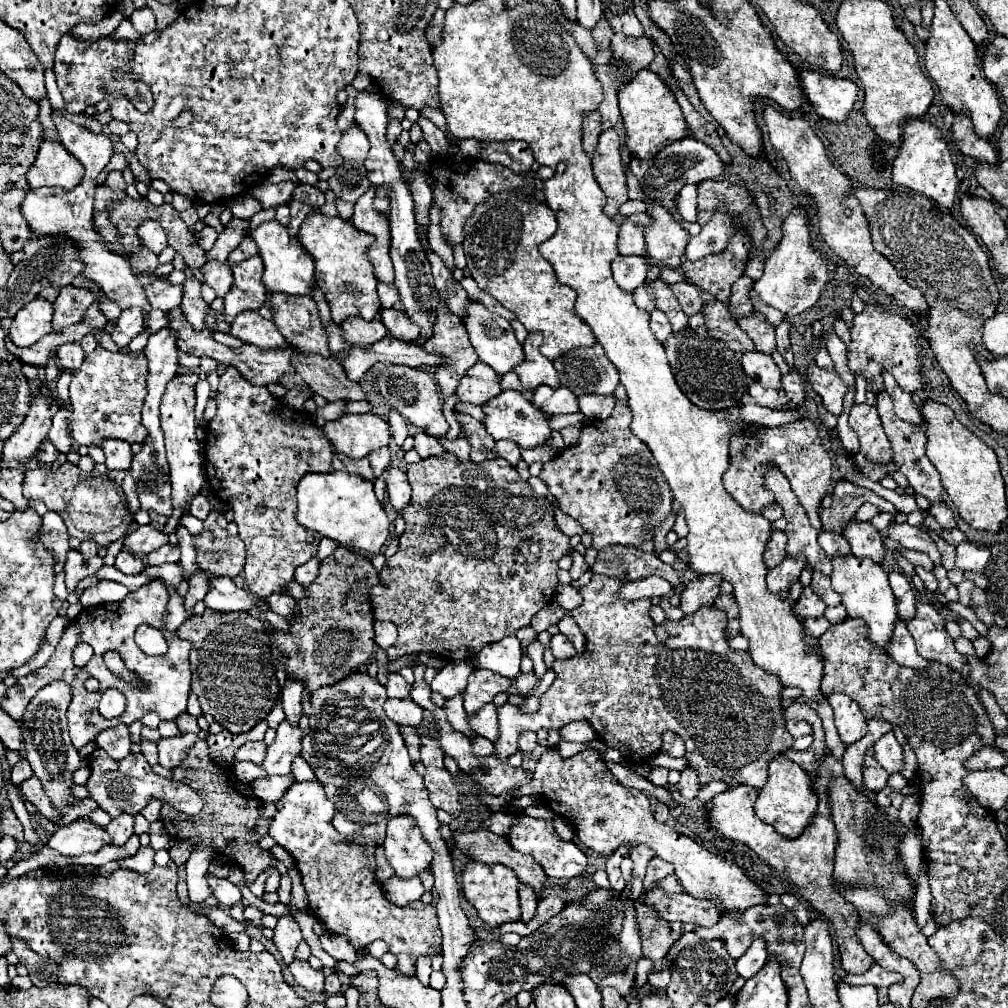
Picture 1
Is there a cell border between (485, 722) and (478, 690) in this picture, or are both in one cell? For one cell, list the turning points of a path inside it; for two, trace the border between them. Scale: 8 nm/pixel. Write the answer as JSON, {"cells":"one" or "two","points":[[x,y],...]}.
{"cells":"two","points":[[467,713],[470,713],[471,715],[475,714],[476,712],[479,712],[486,704],[492,703]]}

